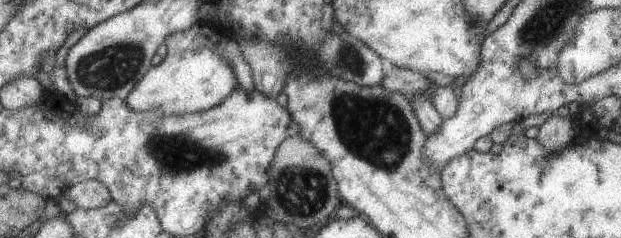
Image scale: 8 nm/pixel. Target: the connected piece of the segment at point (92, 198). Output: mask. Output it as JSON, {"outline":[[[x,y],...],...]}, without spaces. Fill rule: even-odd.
{"outline":[[[92,179],[70,188],[64,198],[73,201],[78,208],[99,209],[108,206],[113,200],[113,191],[101,180]]]}

